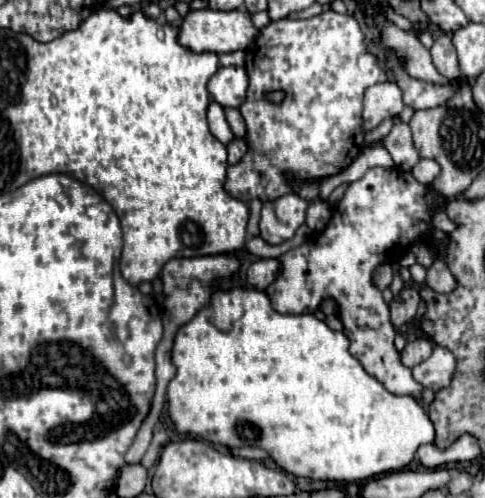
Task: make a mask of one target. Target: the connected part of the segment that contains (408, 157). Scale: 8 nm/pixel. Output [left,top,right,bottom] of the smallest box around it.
[383,122,419,170]

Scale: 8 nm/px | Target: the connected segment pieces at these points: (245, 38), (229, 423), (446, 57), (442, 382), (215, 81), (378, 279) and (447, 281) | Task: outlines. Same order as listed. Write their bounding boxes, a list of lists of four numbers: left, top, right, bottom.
[[179,8,257,52],[167,288,435,482],[431,34,461,80],[413,346,457,392],[209,66,249,108],[373,264,393,290],[425,260,457,292]]

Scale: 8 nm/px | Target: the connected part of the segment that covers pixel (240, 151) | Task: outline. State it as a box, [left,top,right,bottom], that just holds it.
[227,138,249,166]

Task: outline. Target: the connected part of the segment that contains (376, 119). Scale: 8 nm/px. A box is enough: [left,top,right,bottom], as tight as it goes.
[363,82,403,130]

